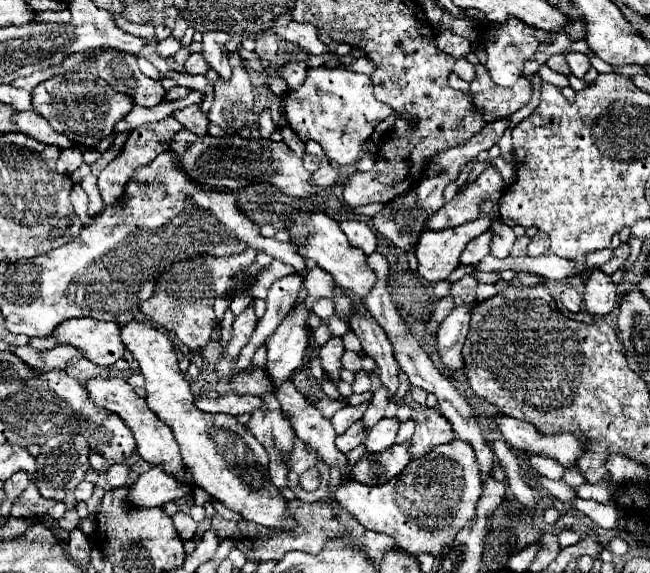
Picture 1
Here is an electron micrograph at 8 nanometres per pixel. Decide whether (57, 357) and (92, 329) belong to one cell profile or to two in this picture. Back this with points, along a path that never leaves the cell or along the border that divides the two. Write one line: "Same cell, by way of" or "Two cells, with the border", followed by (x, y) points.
Two cells, with the border (29, 345), (41, 351), (51, 350), (52, 348), (57, 348), (63, 345), (71, 346), (73, 347), (73, 349), (78, 349), (83, 354), (83, 357)

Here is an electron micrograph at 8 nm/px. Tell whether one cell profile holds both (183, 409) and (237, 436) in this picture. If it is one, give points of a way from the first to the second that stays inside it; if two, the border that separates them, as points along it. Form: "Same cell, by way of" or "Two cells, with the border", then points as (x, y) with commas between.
Same cell, by way of (188, 421)

